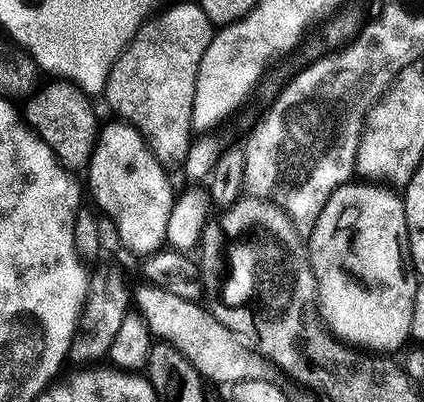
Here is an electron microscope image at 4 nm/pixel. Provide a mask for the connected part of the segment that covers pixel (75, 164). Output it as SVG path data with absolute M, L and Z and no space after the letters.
M46 82L38 86L36 93L29 96L23 107L23 118L34 133L57 154L57 159L64 167L74 173L84 172L93 156L99 130L97 115L93 112L94 100L71 82L49 82L53 83Z

